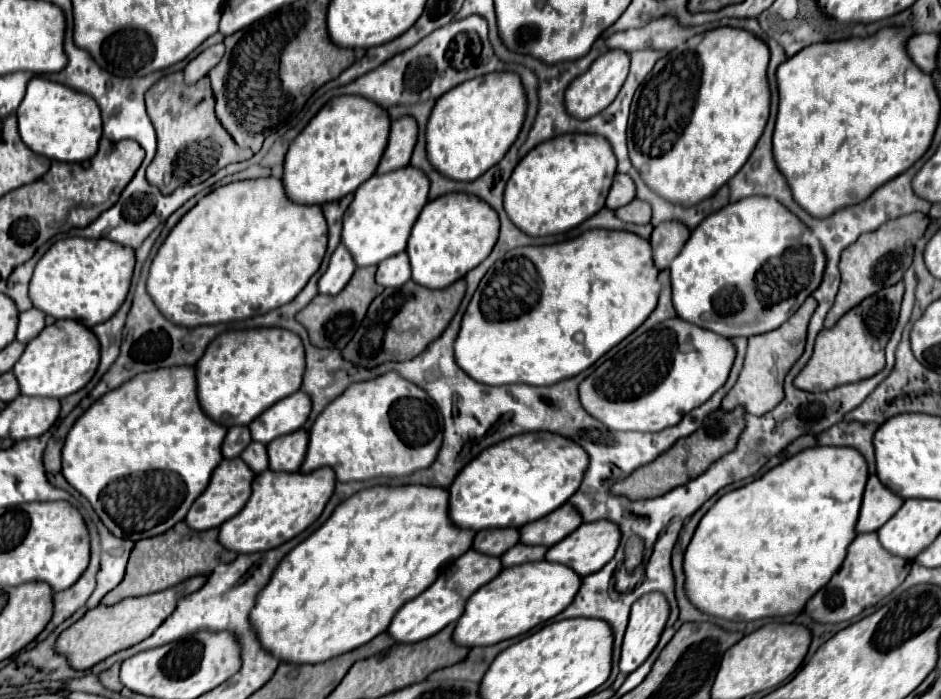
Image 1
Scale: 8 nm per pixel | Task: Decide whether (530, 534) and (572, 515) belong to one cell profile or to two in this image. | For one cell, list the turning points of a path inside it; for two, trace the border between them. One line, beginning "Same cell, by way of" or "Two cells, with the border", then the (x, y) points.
Same cell, by way of (551, 520)

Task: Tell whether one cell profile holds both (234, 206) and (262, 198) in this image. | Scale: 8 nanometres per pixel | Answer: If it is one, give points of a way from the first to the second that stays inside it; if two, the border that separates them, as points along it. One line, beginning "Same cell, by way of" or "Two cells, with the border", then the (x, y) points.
Same cell, by way of (248, 206)

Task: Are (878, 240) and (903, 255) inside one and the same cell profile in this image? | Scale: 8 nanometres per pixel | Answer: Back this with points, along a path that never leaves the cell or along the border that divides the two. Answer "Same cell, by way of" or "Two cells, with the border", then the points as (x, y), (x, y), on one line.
Same cell, by way of (891, 245)

